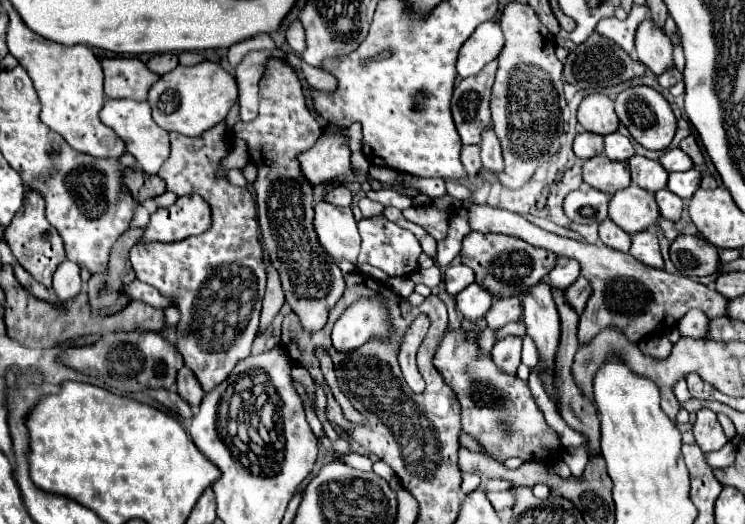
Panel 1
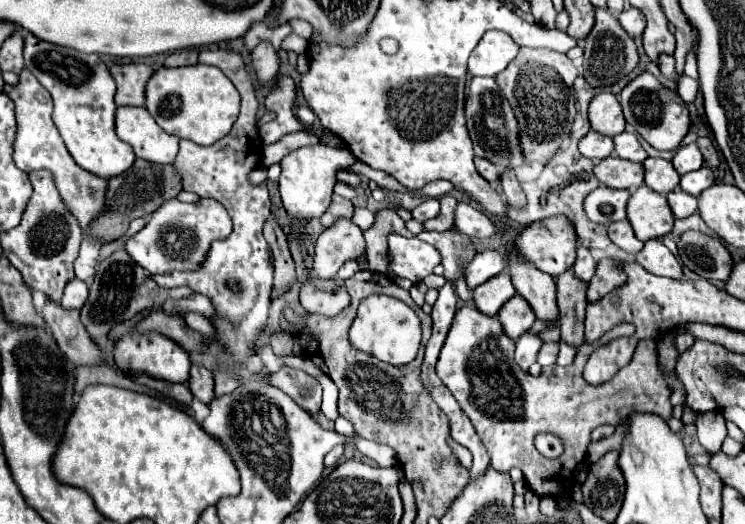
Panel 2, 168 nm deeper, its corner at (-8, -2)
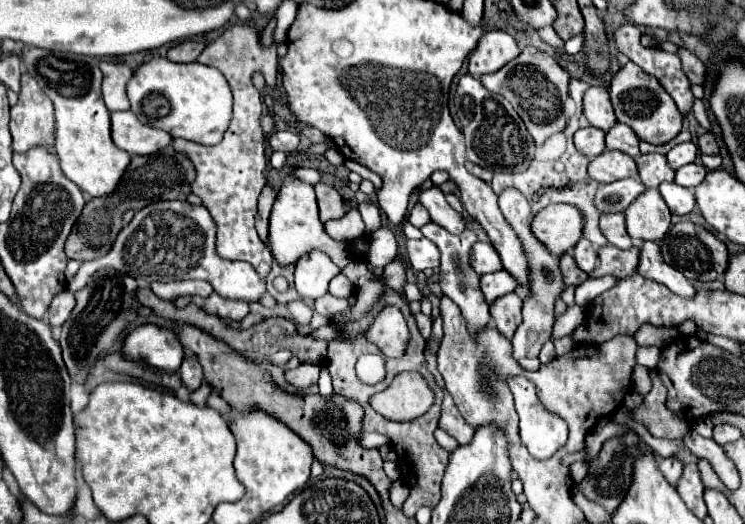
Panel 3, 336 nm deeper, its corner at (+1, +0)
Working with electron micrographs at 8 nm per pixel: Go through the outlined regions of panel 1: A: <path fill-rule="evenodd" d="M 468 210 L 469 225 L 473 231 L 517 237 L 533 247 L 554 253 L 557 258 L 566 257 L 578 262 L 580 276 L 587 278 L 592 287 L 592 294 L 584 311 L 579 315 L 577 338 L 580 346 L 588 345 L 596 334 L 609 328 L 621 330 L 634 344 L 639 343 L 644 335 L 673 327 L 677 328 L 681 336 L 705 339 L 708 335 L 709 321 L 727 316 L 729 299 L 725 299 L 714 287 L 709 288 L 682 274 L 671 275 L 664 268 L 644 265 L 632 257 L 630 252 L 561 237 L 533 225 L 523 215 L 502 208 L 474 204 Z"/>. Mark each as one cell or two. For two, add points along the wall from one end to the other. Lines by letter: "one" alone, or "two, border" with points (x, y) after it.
A: two, border (710, 319), (699, 308), (692, 308), (676, 326)

